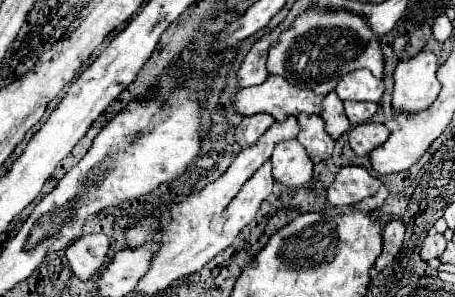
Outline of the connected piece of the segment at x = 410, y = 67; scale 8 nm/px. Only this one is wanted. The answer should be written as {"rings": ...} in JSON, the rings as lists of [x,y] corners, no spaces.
{"rings":[[[419,52],[409,60],[401,60],[393,74],[393,110],[421,112],[429,108],[439,92],[439,82],[435,78],[437,68],[439,62],[433,52]]]}

